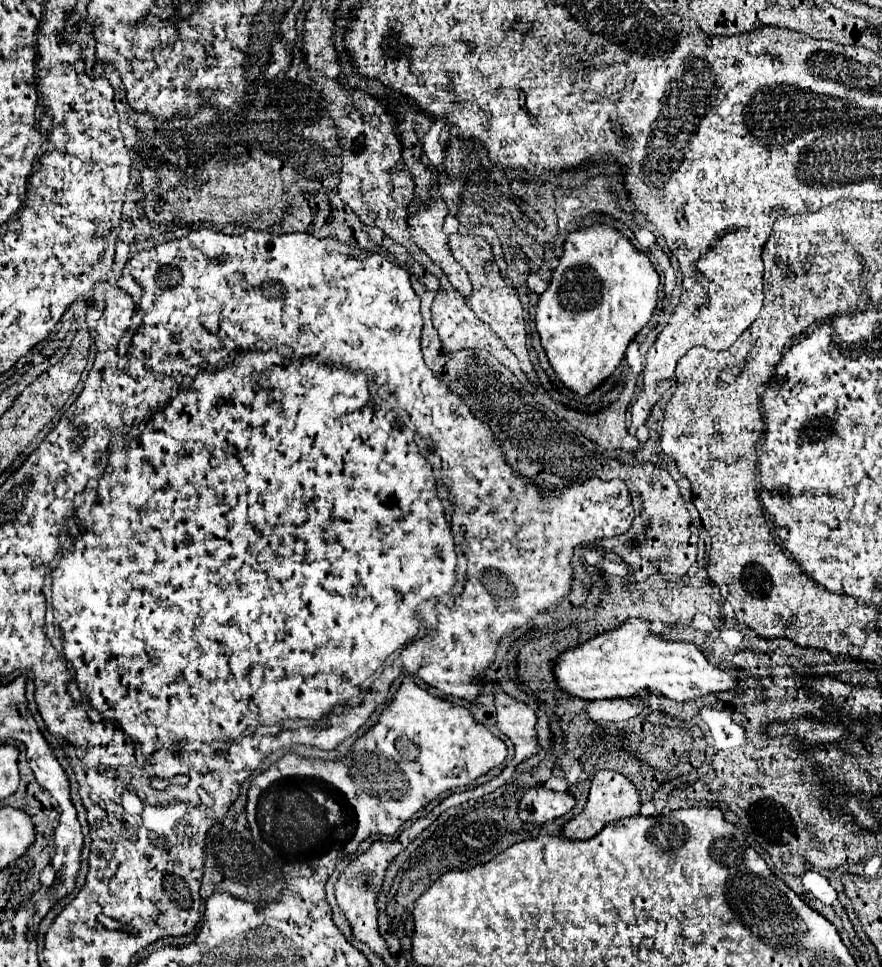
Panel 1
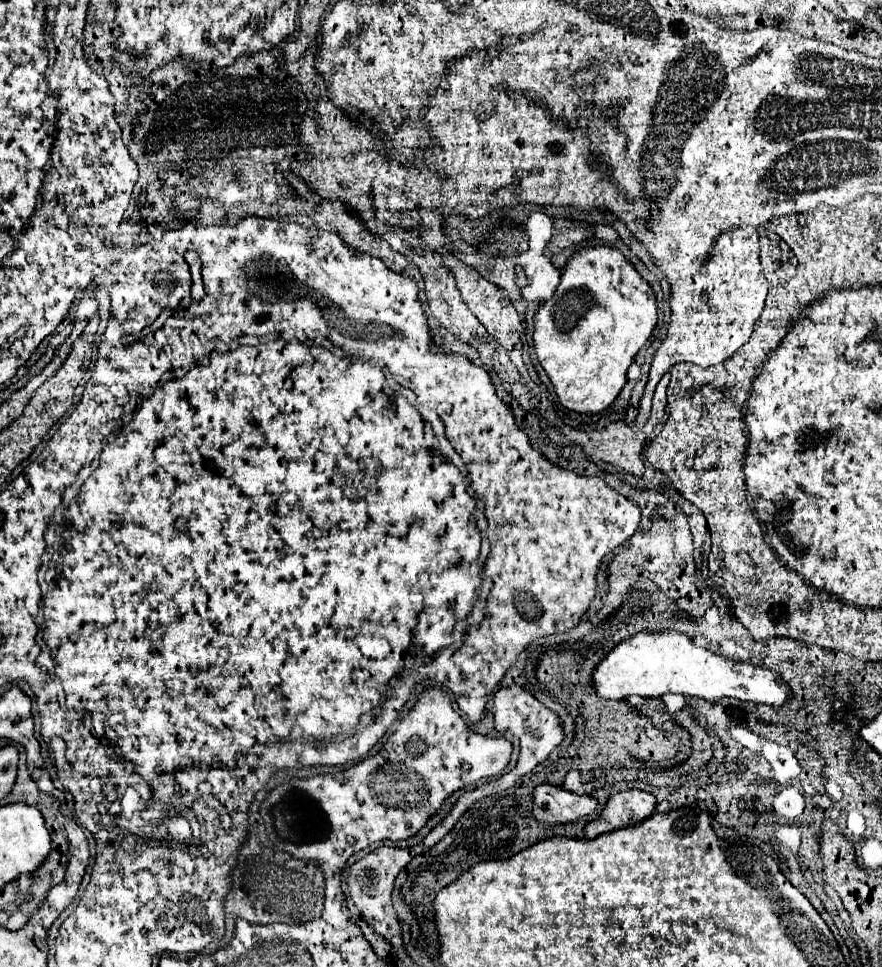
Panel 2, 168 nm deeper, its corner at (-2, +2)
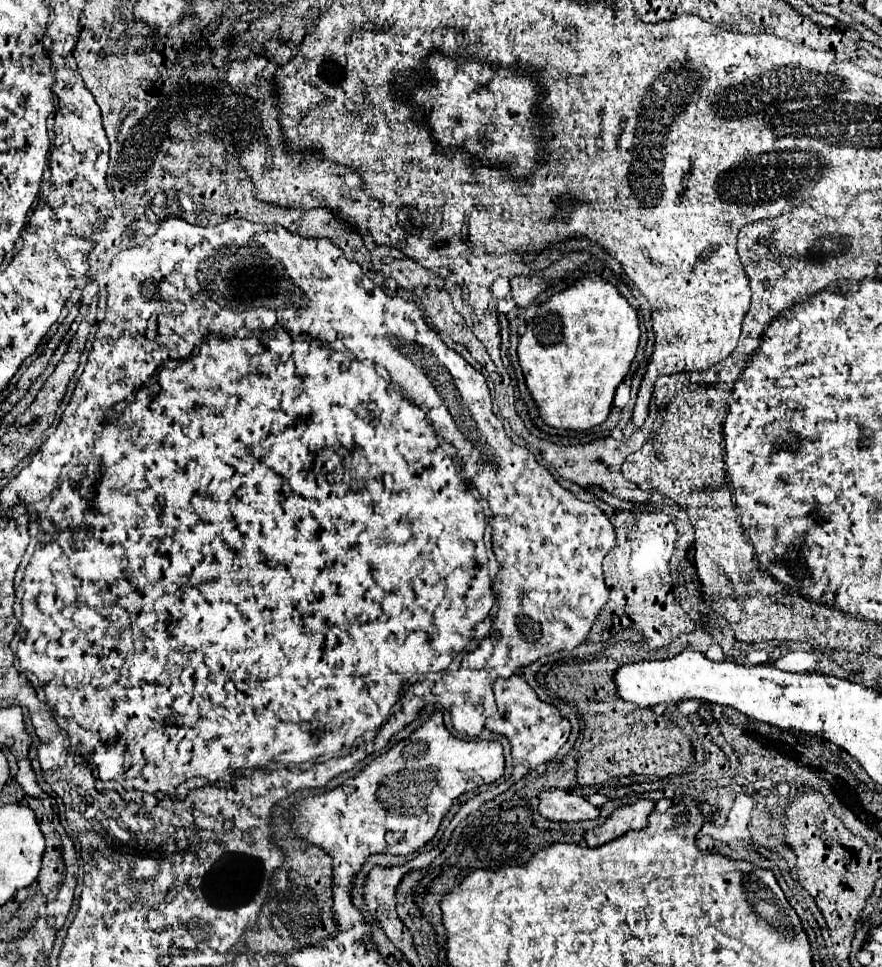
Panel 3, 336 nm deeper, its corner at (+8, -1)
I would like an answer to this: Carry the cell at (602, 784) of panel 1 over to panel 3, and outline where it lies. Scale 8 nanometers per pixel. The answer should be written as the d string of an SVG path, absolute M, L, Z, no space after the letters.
M639 799L635 803L627 803L623 807L617 807L603 825L589 829L585 833L587 847L601 847L609 841L615 841L617 837L625 835L631 829L641 829L647 825L649 813L655 809L655 803L651 799Z

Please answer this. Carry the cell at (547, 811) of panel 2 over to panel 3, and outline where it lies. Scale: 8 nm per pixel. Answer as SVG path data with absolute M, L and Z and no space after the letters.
M541 791L539 793L539 813L549 821L565 821L579 823L589 821L599 815L599 807L593 807L583 797L573 795L569 791Z

